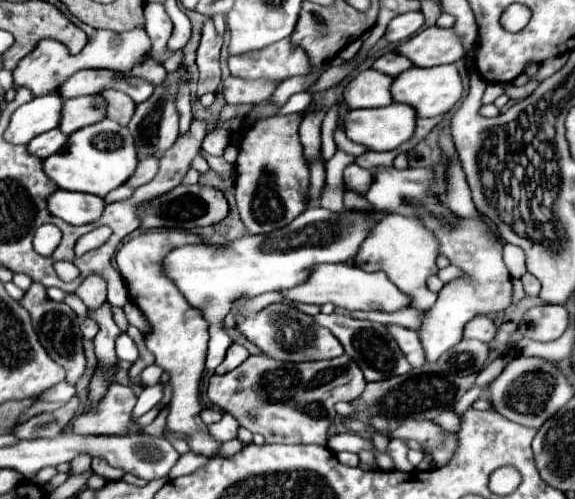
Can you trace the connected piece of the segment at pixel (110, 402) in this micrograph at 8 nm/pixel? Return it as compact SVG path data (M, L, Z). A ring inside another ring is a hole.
M110 385L100 403L74 419L78 435L122 435L126 429L140 433L130 417L130 387Z

